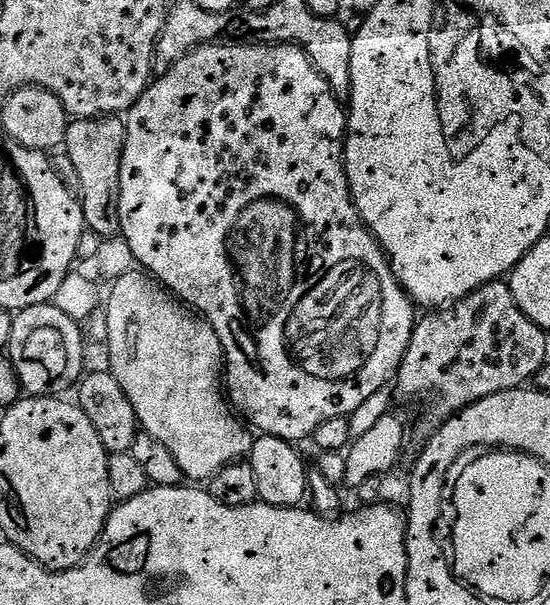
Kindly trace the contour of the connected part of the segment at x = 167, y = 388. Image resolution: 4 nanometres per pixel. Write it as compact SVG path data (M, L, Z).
M128 272L111 282L110 289L112 294L106 297L107 368L114 379L118 379L122 391L126 391L126 399L130 399L134 407L139 428L158 439L158 443L166 443L166 447L170 447L170 455L178 459L178 467L182 467L185 478L192 483L207 482L226 466L247 458L251 454L254 437L248 434L249 426L230 408L229 398L222 388L222 374L226 369L224 348L211 325L185 308L147 272Z

